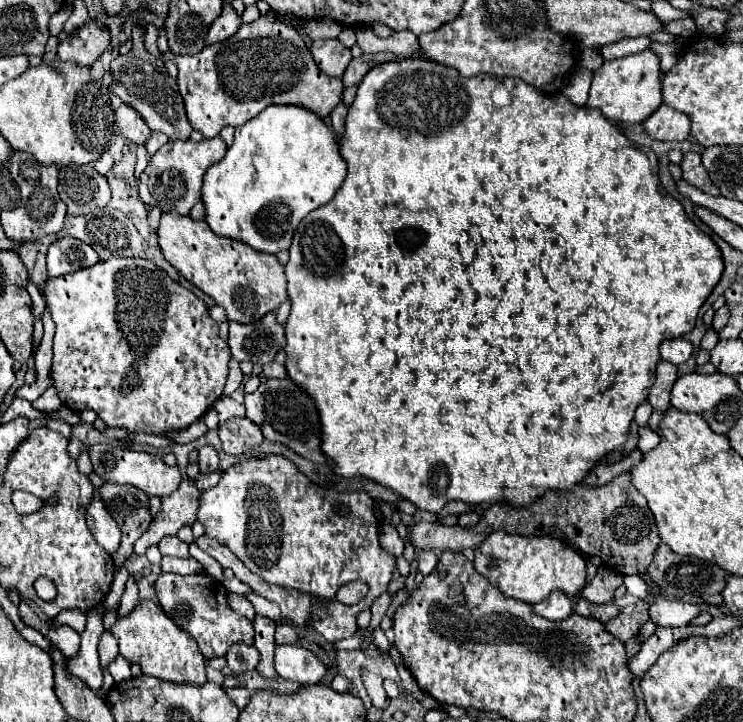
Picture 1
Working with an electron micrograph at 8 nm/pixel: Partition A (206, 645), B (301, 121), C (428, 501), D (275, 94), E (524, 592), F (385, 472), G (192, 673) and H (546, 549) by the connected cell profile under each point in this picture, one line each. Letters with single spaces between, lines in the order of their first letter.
A
B
C F
D
E H
G

